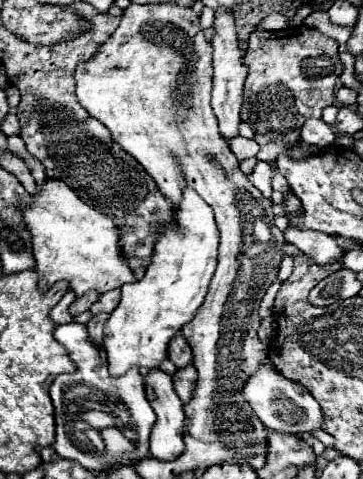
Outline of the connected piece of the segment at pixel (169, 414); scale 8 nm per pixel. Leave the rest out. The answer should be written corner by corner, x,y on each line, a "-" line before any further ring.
156,368
156,372
148,372
144,376
144,384
146,384
146,398
152,406
152,410
156,412
156,424
150,434
150,454
160,460
176,460
176,456
180,456
184,452
184,420
186,420
184,404
172,388
170,374
162,372
160,368

